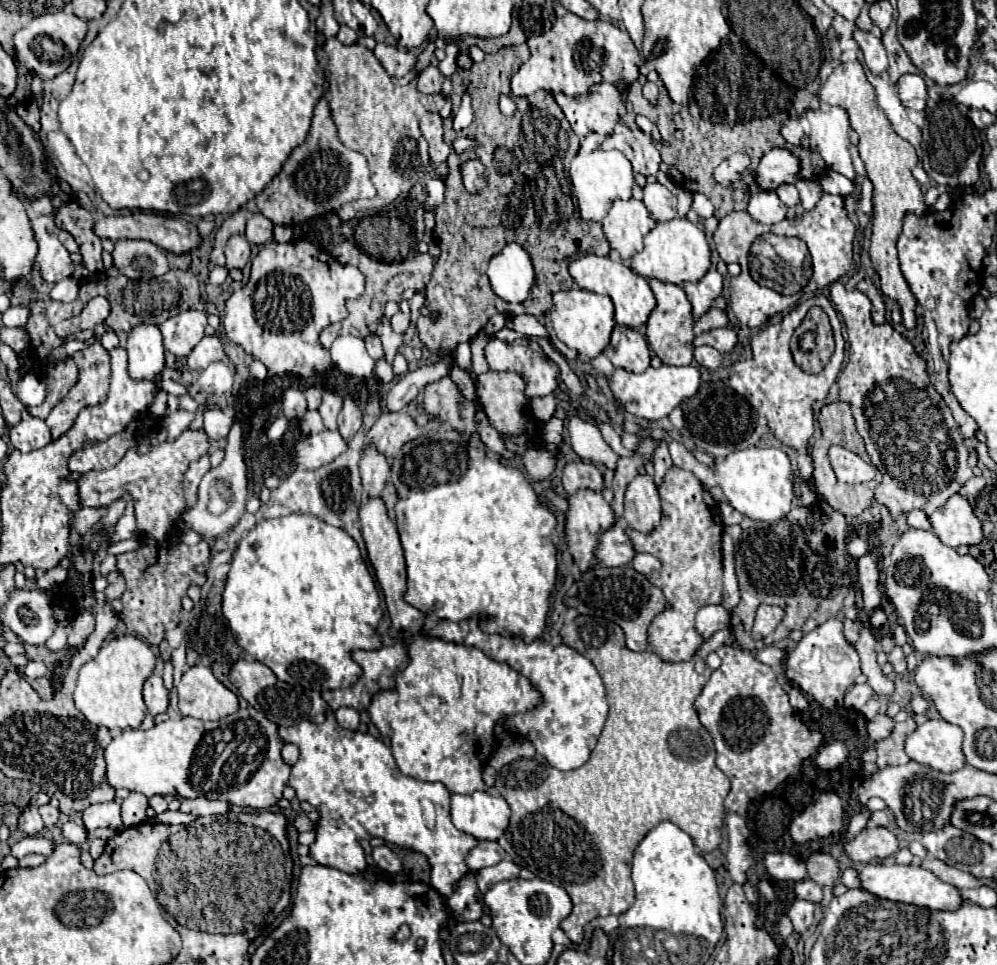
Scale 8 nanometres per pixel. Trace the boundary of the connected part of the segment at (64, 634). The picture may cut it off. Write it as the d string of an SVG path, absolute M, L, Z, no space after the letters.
M68 620L58 622L53 635L46 641L47 648L52 652L57 652L61 649L67 648L67 638L72 626L73 623Z

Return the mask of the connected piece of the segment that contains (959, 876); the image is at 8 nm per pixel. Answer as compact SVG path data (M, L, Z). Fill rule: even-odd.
M927 857L923 863L921 863L923 869L931 869L931 873L935 873L935 877L939 877L941 881L947 881L949 885L955 885L957 889L971 889L971 887L979 887L979 879L975 879L973 875L969 873L963 873L955 867L949 867L947 863L939 861L939 859L933 859L933 857Z

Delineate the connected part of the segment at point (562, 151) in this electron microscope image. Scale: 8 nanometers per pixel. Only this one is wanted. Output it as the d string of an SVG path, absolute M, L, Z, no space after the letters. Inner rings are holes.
M526 43L516 46L501 48L494 54L486 54L482 62L474 63L469 71L457 69L451 75L453 81L453 111L459 109L461 97L465 93L465 85L473 85L471 91L471 103L477 113L471 127L453 131L451 119L445 121L445 143L451 147L455 139L469 137L477 141L477 147L455 153L451 151L447 163L449 163L449 175L445 177L445 193L447 201L443 203L441 211L435 213L435 237L441 247L439 261L435 263L435 271L431 275L431 281L425 287L425 307L431 309L439 321L431 323L427 317L419 317L417 331L419 339L429 347L431 353L437 351L453 351L457 343L473 339L485 323L495 315L503 313L505 317L513 315L545 315L551 307L551 295L555 291L565 291L573 285L571 275L567 273L567 265L585 255L585 253L597 253L607 255L610 252L609 243L603 237L603 229L599 223L583 221L579 215L577 200L571 203L571 197L559 197L557 201L557 189L559 179L555 175L557 167L567 165L579 149L579 139L569 127L569 121L565 119L563 111L555 103L553 95L547 91L533 93L531 97L519 97L517 111L513 117L505 117L499 111L499 96L512 95L510 80L521 65L528 61L530 51ZM469 157L477 157L487 167L487 189L477 193L475 197L469 195L463 187L461 173L451 171L457 169L459 163L463 163ZM515 189L519 189L521 205L515 205L515 213L521 215L519 225L517 217L511 227L505 225L509 213L511 197L515 197ZM507 241L519 243L531 257L535 267L535 285L531 289L531 295L527 301L519 305L507 305L503 299L499 299L489 285L489 279L485 275L487 263L491 255L495 255L501 245Z

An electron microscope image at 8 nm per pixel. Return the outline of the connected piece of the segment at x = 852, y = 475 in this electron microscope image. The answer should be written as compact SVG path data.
M829 447L829 461L833 465L835 475L839 481L855 483L855 481L871 481L875 477L875 467L865 463L859 455L843 449L843 447Z

